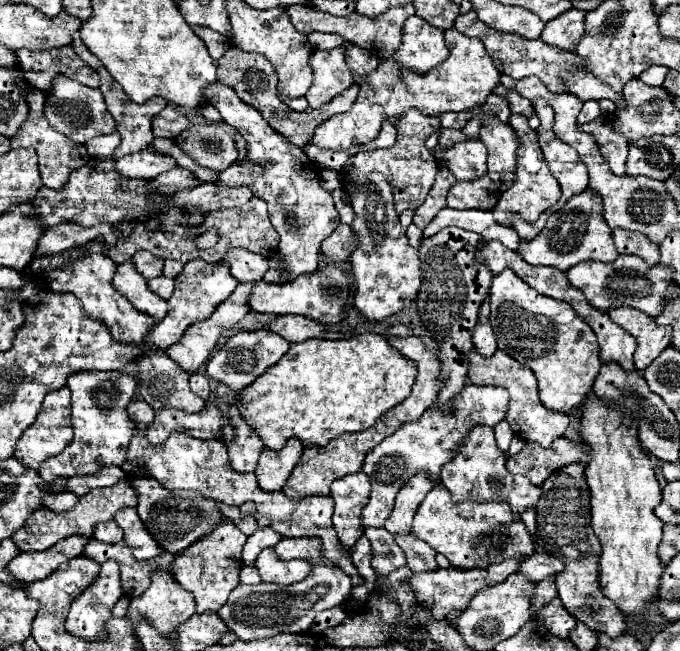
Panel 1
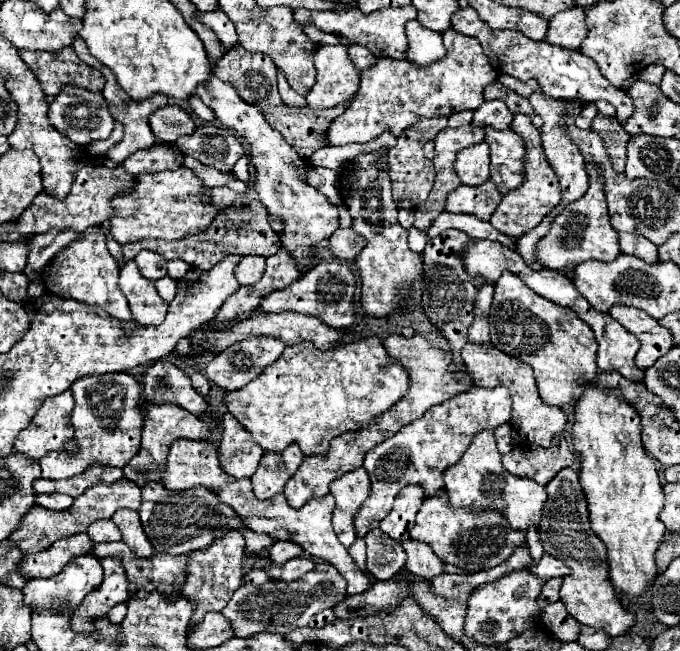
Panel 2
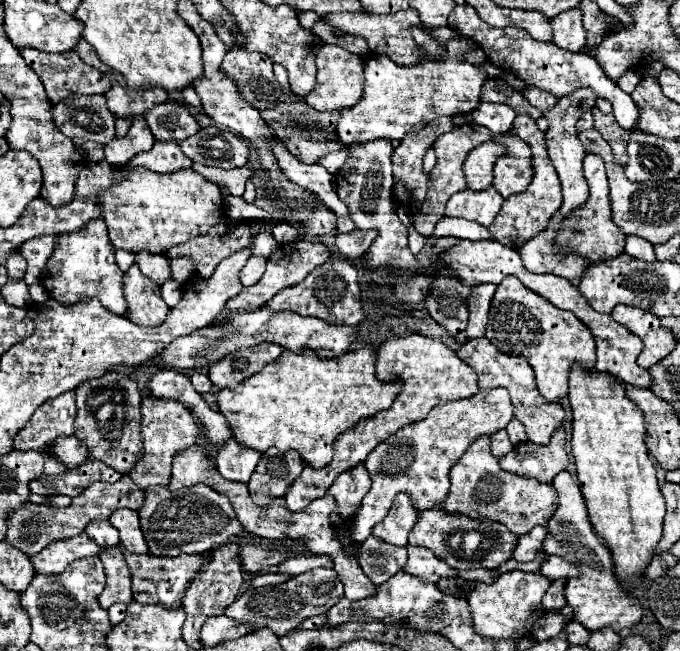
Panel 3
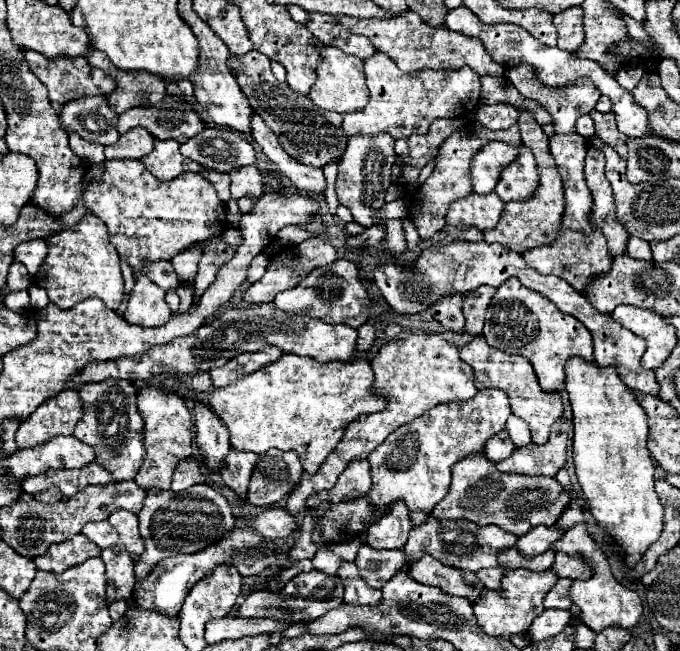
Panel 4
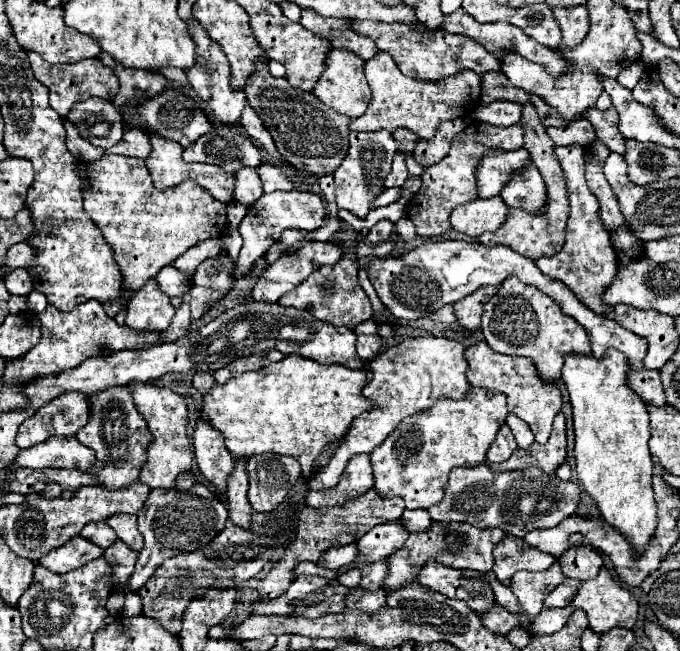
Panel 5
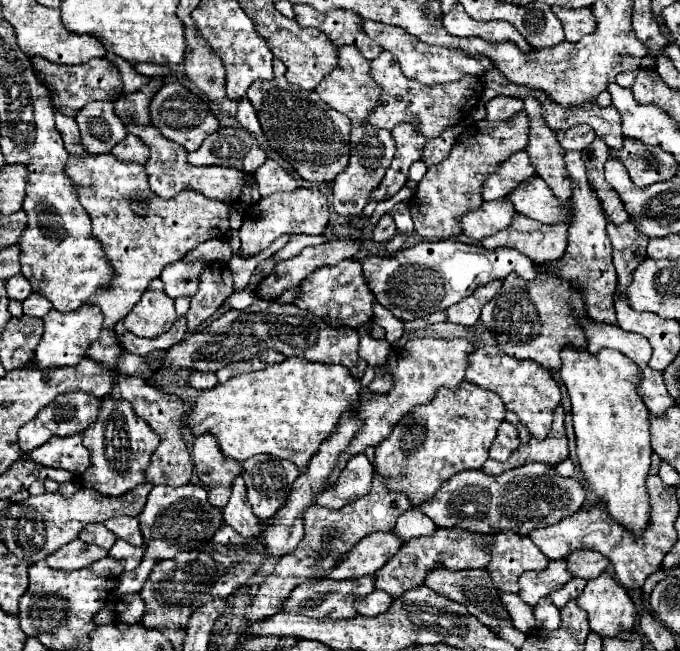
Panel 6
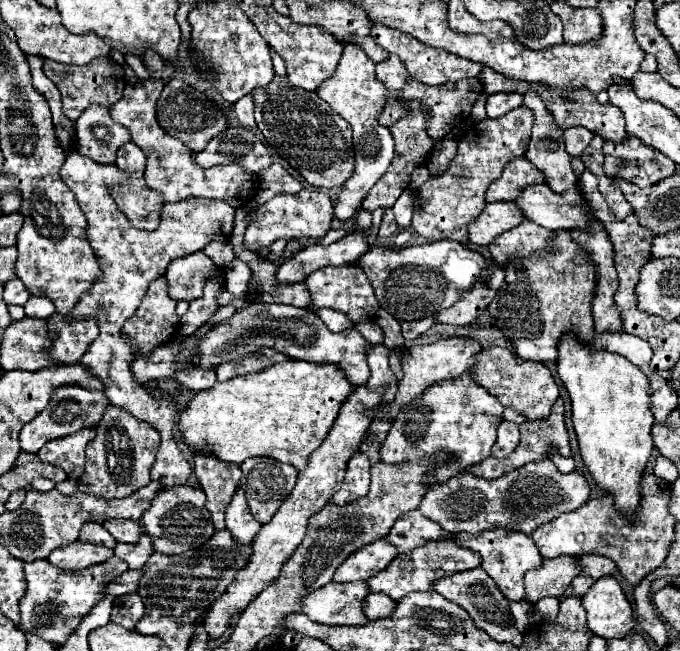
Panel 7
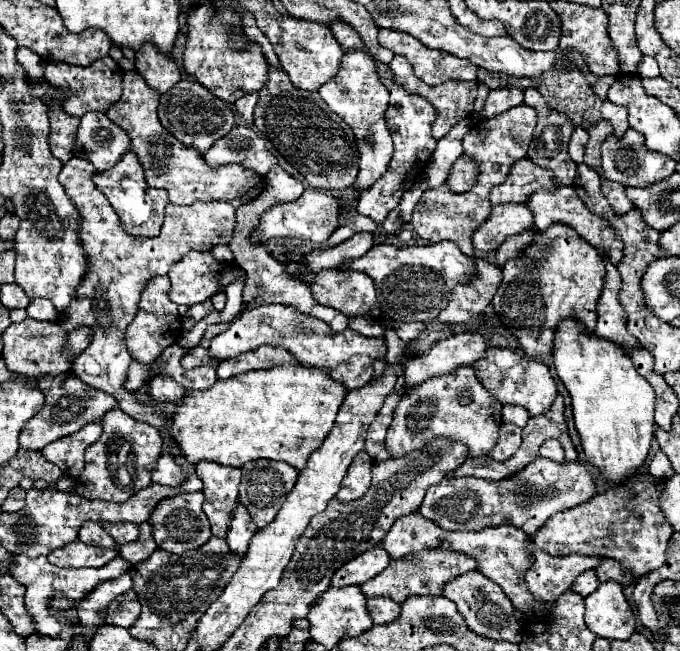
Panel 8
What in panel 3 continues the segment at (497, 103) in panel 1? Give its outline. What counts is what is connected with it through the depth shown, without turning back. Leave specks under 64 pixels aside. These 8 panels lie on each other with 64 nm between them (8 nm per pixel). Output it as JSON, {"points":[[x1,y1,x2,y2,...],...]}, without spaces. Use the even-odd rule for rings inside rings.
{"points":[[479,104,478,108,471,112,471,116,475,123,486,126,494,134,504,134,512,128,516,112,506,104]]}

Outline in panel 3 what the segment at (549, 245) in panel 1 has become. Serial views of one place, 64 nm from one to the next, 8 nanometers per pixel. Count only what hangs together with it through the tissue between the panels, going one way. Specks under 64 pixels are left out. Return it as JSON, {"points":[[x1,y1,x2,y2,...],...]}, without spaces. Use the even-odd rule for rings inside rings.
{"points":[[588,154,584,158,584,176,590,186,590,198,582,208,576,208,566,220,560,232,556,232,556,246,560,252,574,252,578,256,590,258,590,260,612,260,618,254,624,252,624,240,626,234,616,228,612,220,612,208,610,208,610,188,606,180,606,170,604,170,604,160,596,154]]}

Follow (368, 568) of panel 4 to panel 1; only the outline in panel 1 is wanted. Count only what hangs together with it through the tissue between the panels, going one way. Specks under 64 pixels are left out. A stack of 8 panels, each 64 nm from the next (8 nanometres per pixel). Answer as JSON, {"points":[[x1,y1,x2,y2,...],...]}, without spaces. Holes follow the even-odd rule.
{"points":[[366,528,364,536,370,540,372,568,378,572,378,576,386,576,394,568,400,568,406,564,403,550,396,544,394,536,385,528]]}

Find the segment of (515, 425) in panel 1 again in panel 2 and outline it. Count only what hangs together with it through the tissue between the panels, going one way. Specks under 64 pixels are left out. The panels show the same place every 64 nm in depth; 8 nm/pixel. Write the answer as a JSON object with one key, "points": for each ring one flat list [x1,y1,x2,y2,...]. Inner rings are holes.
{"points":[[470,342,462,348,462,360,464,360,466,368,470,370,476,386,506,386,510,390,512,402,514,402,510,424,514,428,520,428,530,442,536,442,540,446,548,446,550,440,558,432,562,432,562,428,566,424,566,414,560,408,548,406,542,402,538,388,536,388,534,372,528,364,516,360,514,356,500,352,494,346,480,346,480,344,470,344]]}

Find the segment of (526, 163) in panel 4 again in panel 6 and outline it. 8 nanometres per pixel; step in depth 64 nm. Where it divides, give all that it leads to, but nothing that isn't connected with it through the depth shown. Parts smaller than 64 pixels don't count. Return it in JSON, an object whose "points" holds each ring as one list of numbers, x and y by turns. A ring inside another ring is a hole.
{"points":[[530,178,516,188,508,200,514,204,516,212,538,220,542,224,556,224,556,220,568,220,572,218,572,204,560,204,556,196,552,196,552,190,544,184,542,178]]}

